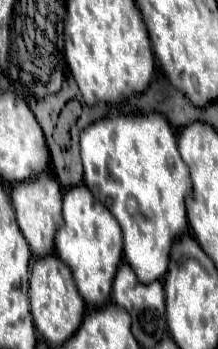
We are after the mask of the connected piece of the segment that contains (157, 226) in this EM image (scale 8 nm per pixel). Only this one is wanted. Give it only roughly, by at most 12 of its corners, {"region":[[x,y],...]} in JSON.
{"region":[[159,113],[81,133],[85,185],[123,257],[159,281],[187,231],[189,169]]}

